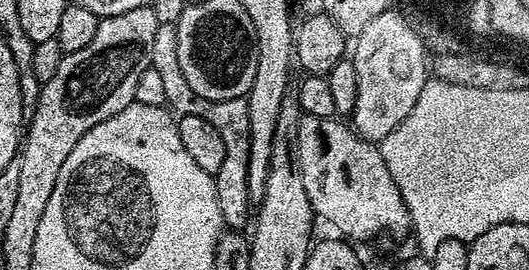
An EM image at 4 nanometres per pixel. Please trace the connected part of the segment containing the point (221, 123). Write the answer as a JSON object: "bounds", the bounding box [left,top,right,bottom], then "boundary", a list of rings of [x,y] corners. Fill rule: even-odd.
{"bounds":[152,24,254,230],"boundary":[[[160,24],[158,34],[154,34],[154,50],[152,51],[152,68],[158,70],[166,89],[166,105],[173,113],[180,116],[197,116],[206,118],[226,145],[226,159],[222,162],[222,170],[214,174],[216,181],[216,197],[221,221],[229,229],[244,230],[249,227],[250,217],[254,212],[254,202],[250,198],[250,178],[248,163],[250,162],[250,110],[247,99],[207,100],[198,98],[194,90],[190,90],[186,78],[182,75],[182,66],[178,66],[178,50],[176,49],[176,26]]]}

